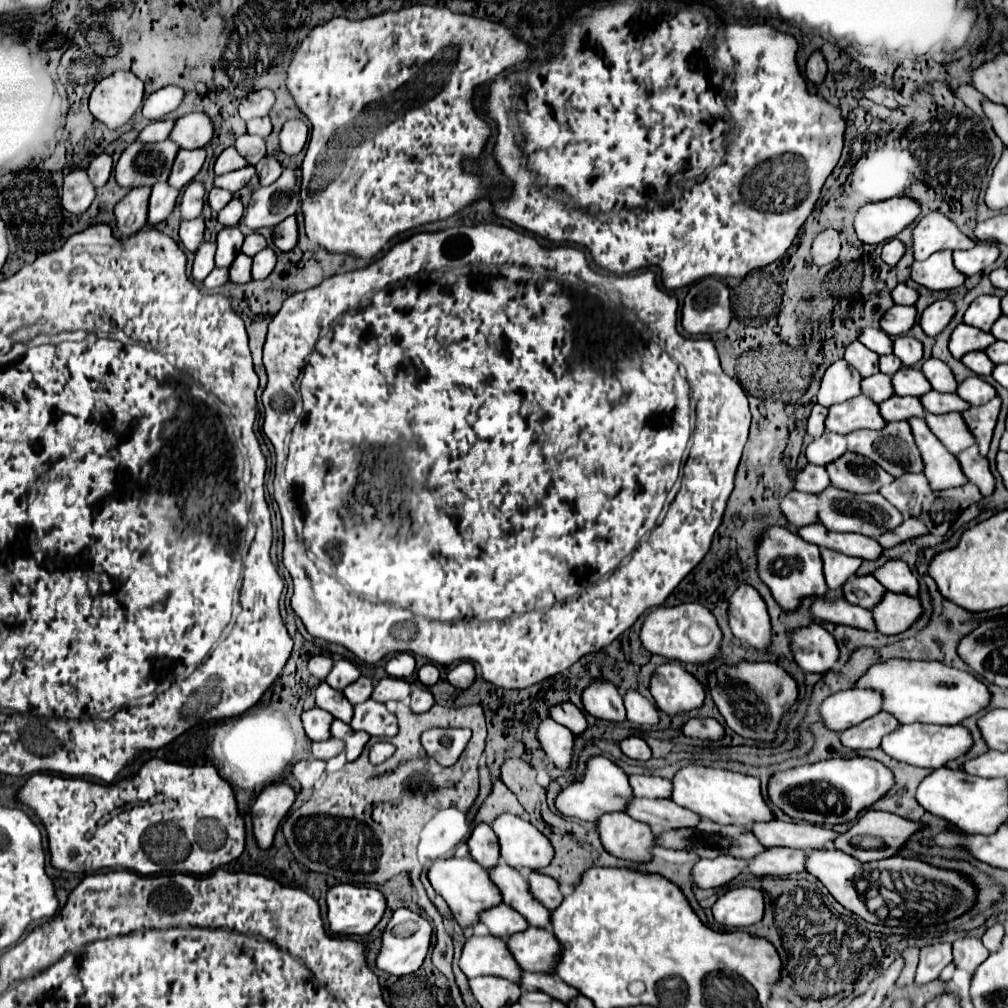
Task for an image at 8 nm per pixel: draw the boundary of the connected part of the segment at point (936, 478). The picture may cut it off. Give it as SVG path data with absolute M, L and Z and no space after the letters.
M913 416L907 422L913 430L915 444L925 462L923 474L927 476L931 490L963 486L967 482L967 478L961 472L957 458L945 450L945 446L933 436L933 432L929 432L925 420Z

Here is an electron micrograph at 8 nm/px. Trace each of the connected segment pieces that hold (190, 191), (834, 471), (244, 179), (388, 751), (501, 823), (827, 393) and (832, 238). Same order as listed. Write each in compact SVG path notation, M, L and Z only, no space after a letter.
M191 182L185 188L181 204L179 204L181 218L183 220L197 218L201 214L201 210L203 210L203 204L205 204L205 188L203 188L203 184L201 182Z
M845 452L845 456L829 462L829 466L825 468L835 488L855 492L855 494L877 492L881 486L893 482L893 476L887 474L881 466L853 452Z
M245 166L245 168L239 168L239 170L227 172L227 174L223 174L223 176L217 176L217 178L215 178L215 186L217 186L217 188L225 188L225 190L229 190L229 192L237 192L237 190L241 190L253 176L255 176L255 168L253 168L253 166Z
M381 740L381 742L375 742L375 744L371 746L369 758L371 758L373 764L381 764L381 762L385 762L389 756L393 756L393 752L395 752L395 746L393 746L391 742Z
M501 814L491 822L493 832L499 838L499 846L501 846L501 856L505 858L505 862L517 870L521 868L529 868L529 870L541 870L545 868L551 858L553 858L553 846L551 842L527 820L513 816L513 814Z
M837 360L827 368L821 380L817 400L821 406L831 406L831 404L855 398L859 394L861 394L859 372L853 370L845 360Z
M827 228L815 236L813 246L811 246L811 258L817 266L825 266L837 260L839 250L841 250L839 232L833 228Z

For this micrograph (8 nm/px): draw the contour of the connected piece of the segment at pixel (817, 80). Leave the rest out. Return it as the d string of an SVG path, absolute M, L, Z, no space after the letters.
M813 52L807 66L805 66L805 74L807 74L807 80L813 82L815 86L819 86L823 80L825 80L825 74L827 74L827 64L823 60L823 54L821 52Z

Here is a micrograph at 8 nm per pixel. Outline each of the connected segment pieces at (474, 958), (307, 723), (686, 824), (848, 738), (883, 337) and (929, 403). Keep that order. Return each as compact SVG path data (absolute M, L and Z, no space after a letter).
M469 936L463 944L459 968L467 978L475 976L499 976L519 984L521 968L513 962L511 952L503 938L497 936Z
M311 708L311 710L305 710L301 714L301 720L303 720L303 728L305 728L305 734L311 738L311 740L327 740L331 738L329 734L329 726L333 722L333 716L321 708Z
M631 796L629 804L625 808L625 812L635 818L641 820L645 824L649 824L651 828L693 828L697 826L699 816L687 808L677 806L673 800L645 800L645 798L637 798Z
M879 712L875 716L871 716L869 720L863 720L861 724L847 728L839 734L839 740L845 748L851 750L859 750L859 748L879 748L881 738L887 732L893 732L899 726L897 720L893 720L891 714L887 712Z
M865 328L859 338L857 338L863 346L867 346L869 350L877 352L877 354L891 354L893 352L893 340L889 334L885 334L879 328Z
M935 390L921 396L921 404L923 404L925 412L931 412L931 414L963 412L965 408L969 408L969 404L965 400L961 400L955 392L953 394L941 394L941 392L935 392Z

